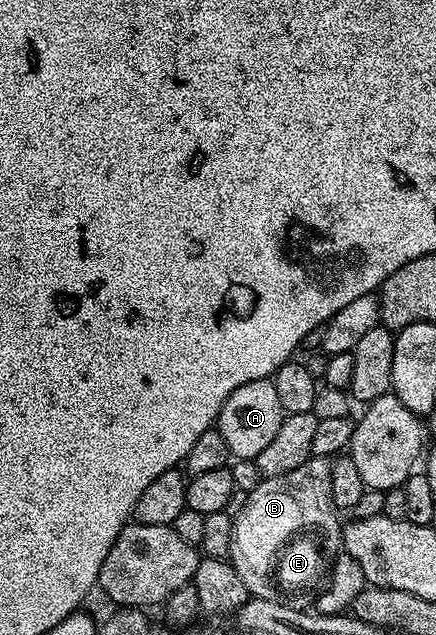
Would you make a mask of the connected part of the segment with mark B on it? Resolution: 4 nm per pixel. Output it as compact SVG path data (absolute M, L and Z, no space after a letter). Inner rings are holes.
M312 456L302 466L290 470L290 474L269 476L261 479L260 485L248 493L248 501L241 516L235 517L232 530L232 565L238 570L238 578L248 589L258 589L262 598L268 599L274 590L266 586L264 572L271 567L272 552L292 528L301 524L302 514L307 511L307 502L319 499L325 513L337 511L330 500L330 470L332 460L327 456Z

